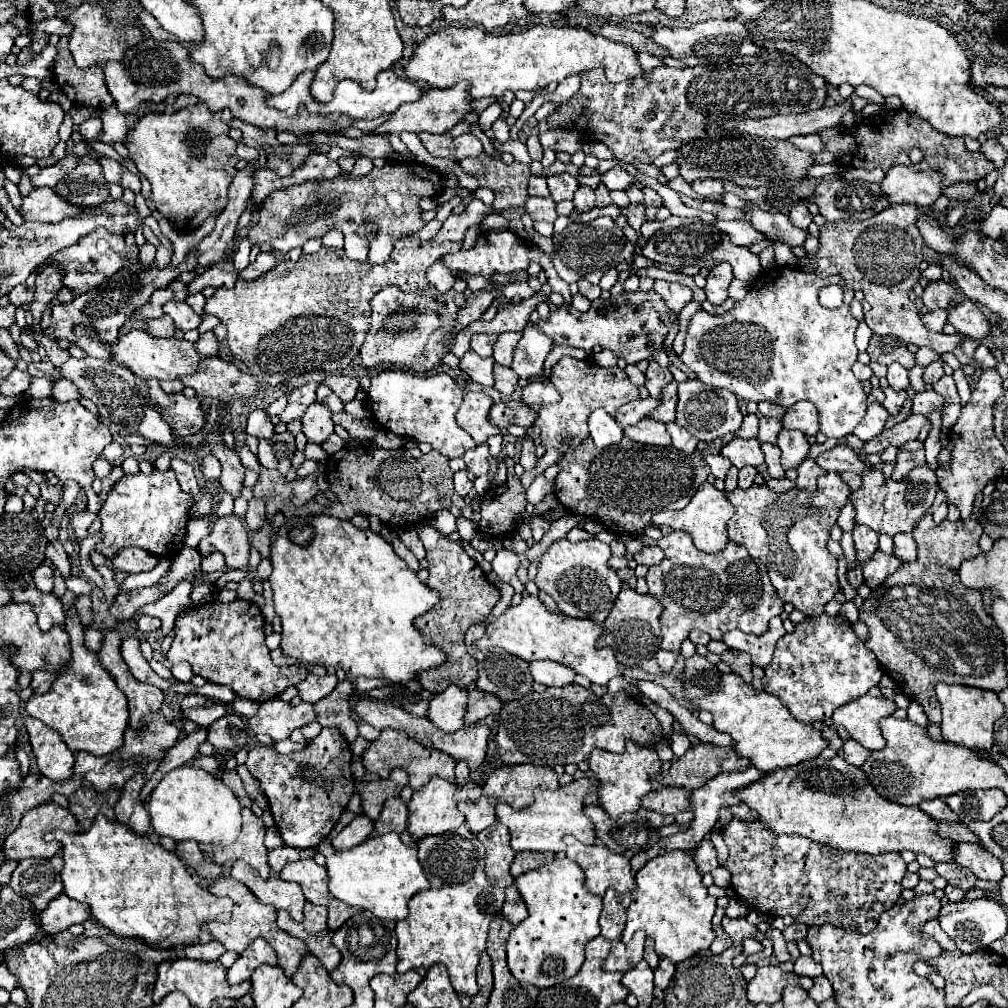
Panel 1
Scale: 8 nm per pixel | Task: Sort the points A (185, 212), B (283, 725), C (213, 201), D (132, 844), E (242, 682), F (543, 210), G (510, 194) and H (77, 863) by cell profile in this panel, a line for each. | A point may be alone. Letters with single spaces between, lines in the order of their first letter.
A C
B
D H
E
F
G

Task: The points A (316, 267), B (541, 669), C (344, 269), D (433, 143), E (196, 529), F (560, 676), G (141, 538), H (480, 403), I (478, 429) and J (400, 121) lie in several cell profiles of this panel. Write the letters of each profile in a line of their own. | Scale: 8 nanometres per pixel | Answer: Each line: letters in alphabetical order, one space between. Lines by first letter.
A C
B F
D
E
G
H I
J

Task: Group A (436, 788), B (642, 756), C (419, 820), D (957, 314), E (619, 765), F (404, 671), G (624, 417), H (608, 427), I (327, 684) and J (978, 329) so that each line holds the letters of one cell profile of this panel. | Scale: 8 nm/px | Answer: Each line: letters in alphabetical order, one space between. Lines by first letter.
A C
B E
D J
F
G
H
I

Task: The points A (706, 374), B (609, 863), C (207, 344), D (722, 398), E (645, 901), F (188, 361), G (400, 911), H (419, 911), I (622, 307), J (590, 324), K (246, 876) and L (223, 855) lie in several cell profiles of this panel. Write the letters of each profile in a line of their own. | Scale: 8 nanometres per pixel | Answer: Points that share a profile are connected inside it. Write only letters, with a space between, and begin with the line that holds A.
A
B
C
D
E
F
G
H
I J
K
L

